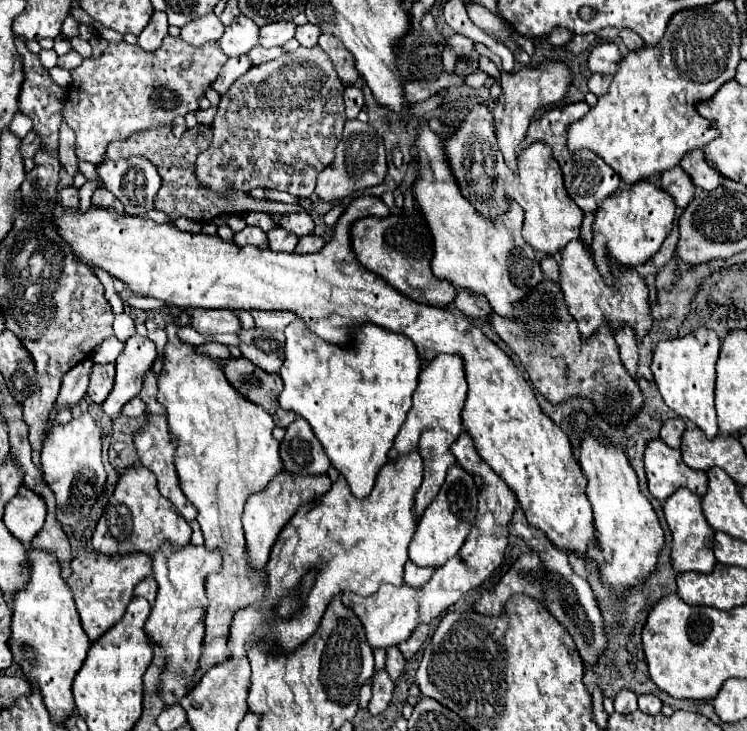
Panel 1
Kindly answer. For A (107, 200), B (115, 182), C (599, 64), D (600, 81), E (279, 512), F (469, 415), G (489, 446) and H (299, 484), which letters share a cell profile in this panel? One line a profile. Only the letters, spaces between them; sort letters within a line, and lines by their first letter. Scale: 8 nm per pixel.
A
B
C
D
E H
F G

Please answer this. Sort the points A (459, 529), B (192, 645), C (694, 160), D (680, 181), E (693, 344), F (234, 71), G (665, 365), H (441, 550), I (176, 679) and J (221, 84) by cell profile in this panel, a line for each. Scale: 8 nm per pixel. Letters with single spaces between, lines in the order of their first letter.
A H
B I
C
D
E G
F J

